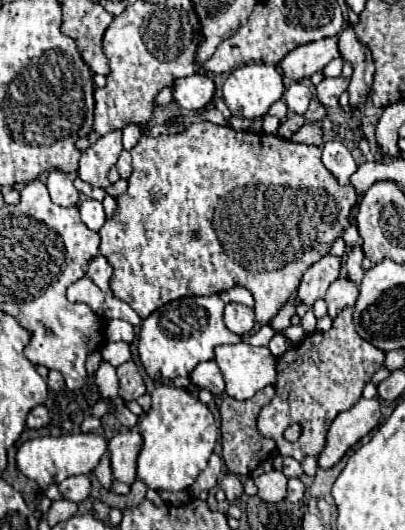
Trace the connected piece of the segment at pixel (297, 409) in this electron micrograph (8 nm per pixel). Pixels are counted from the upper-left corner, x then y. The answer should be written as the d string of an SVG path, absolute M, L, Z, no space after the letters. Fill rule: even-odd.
M346 308L334 318L328 332L308 334L298 346L276 358L276 394L258 414L258 432L276 440L282 456L292 456L298 462L306 456L318 456L326 446L326 434L334 418L360 400L364 384L384 364L386 354L354 332L352 312L354 308ZM292 424L298 424L302 434L296 442L286 442L282 434Z

